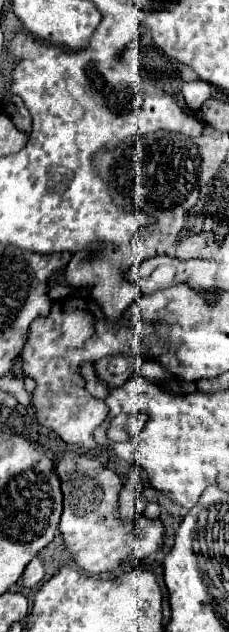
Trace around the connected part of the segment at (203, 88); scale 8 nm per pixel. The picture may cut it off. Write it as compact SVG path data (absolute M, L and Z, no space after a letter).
M198 80L198 82L184 82L182 92L184 92L186 104L192 110L200 110L200 106L212 96L212 86L202 82L202 80Z

